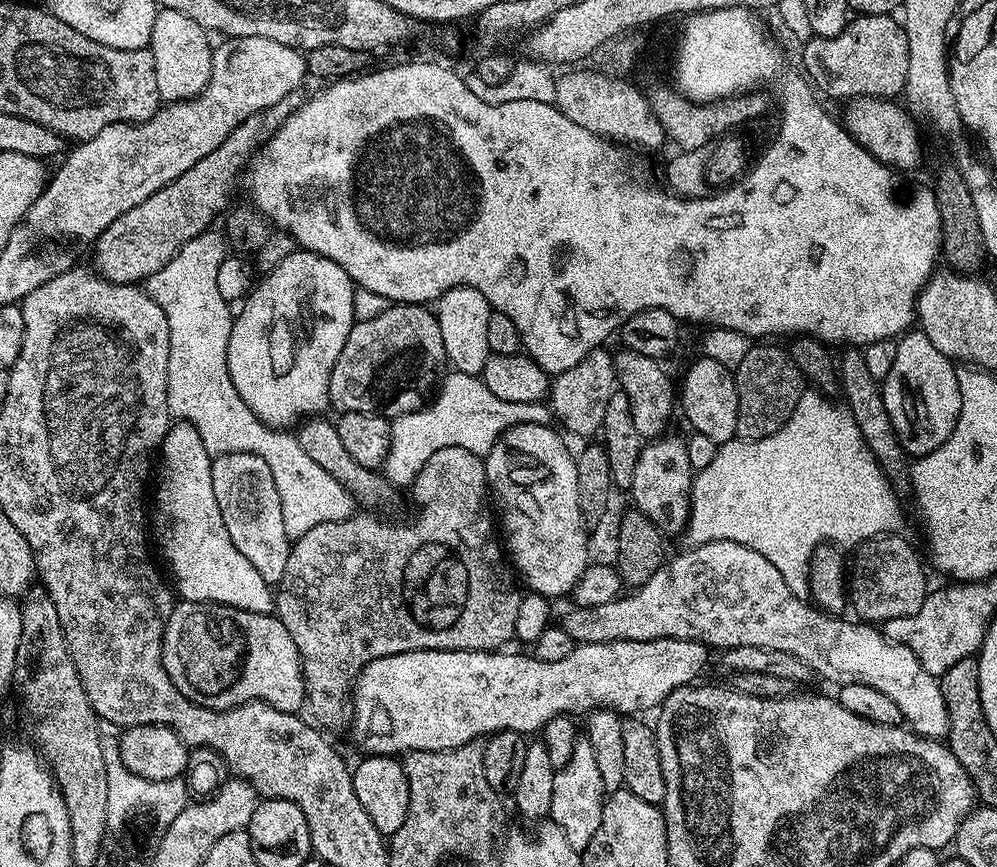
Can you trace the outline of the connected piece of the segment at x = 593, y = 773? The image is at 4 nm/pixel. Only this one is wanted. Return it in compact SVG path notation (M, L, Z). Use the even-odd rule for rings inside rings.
M583 746L577 747L570 760L556 772L550 820L557 824L553 825L577 850L587 849L602 822L606 799L603 775L605 773L595 751L588 749L587 752Z

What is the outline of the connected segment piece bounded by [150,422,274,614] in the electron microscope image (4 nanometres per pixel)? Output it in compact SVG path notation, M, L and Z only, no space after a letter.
M176 422L169 427L158 449L160 477L156 480L156 509L150 512L150 532L155 547L156 544L160 547L176 579L175 591L184 600L195 600L198 604L228 604L247 612L271 613L274 608L273 585L267 584L262 574L246 562L238 546L230 542L230 534L222 522L214 498L213 459L192 425Z

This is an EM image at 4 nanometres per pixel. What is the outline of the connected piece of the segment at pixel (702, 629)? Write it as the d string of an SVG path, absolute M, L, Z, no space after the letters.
M715 540L709 544L697 544L687 549L681 556L674 560L669 559L661 564L660 569L656 571L645 584L639 585L635 589L633 596L628 594L621 595L619 598L610 602L603 602L593 608L580 608L573 610L568 617L562 621L562 627L573 641L581 644L593 644L594 642L618 642L619 640L697 640L709 646L720 646L722 650L729 648L737 648L738 646L758 646L766 650L782 650L786 654L794 654L794 658L802 658L802 662L806 662L806 666L812 668L813 673L817 677L821 676L824 680L829 680L833 686L841 684L865 684L866 686L874 686L874 690L882 690L882 694L886 694L886 698L890 698L890 702L894 702L894 706L898 706L898 710L902 710L904 720L919 735L926 736L929 739L941 739L945 737L950 730L951 721L948 719L948 711L946 710L944 696L940 693L940 686L937 677L932 676L920 665L918 657L906 645L891 641L890 638L883 635L879 627L873 626L868 622L855 622L851 624L848 620L839 620L836 614L825 614L819 607L811 608L807 603L807 599L795 596L790 590L790 586L786 586L786 582L782 578L782 574L778 574L778 570L769 560L762 558L762 554L758 554L754 550L750 550L746 546L742 546L738 542L730 542L729 540Z

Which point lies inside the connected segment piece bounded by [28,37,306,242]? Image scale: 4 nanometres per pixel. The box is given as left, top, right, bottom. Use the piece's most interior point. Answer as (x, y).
(104, 176)

